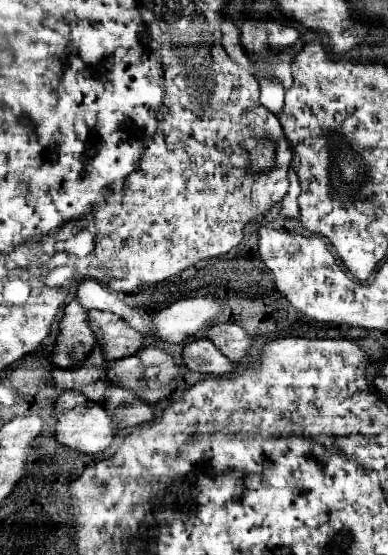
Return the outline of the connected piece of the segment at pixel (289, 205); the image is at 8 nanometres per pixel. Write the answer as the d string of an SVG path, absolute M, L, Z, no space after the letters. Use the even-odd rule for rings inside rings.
M288 191L282 199L282 215L288 219L296 219L298 217L298 197L300 191Z

